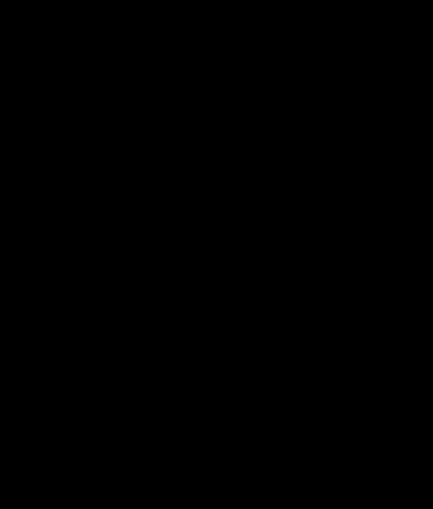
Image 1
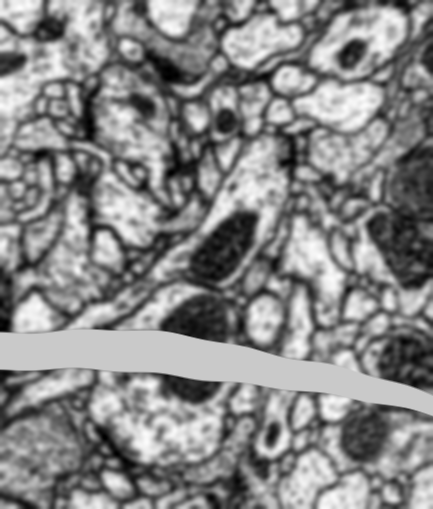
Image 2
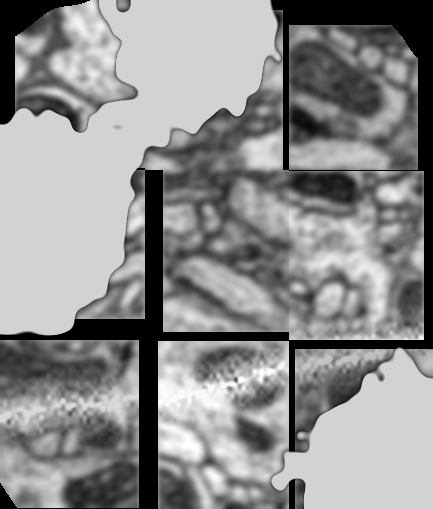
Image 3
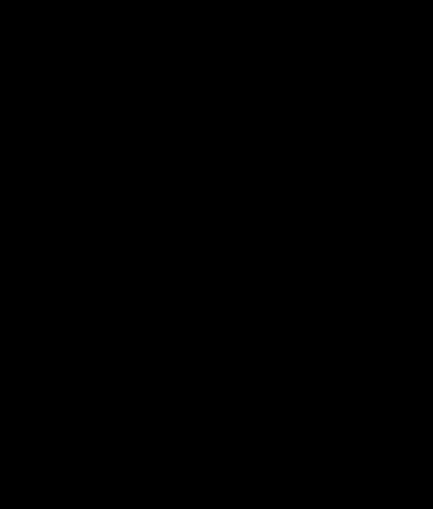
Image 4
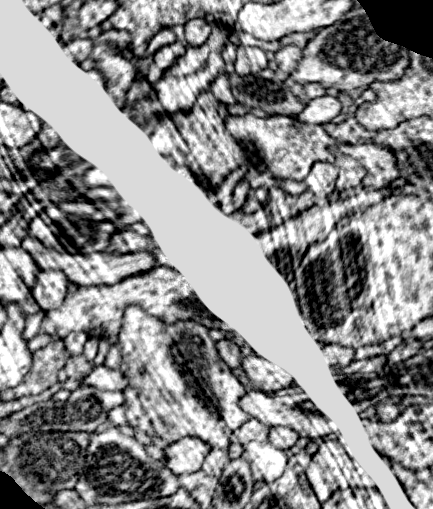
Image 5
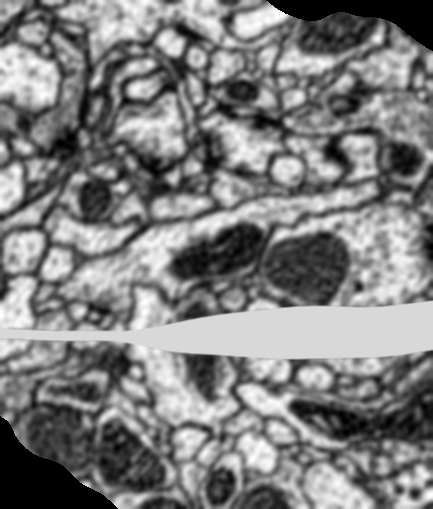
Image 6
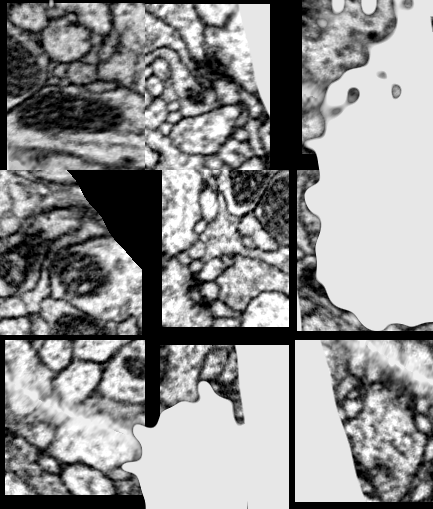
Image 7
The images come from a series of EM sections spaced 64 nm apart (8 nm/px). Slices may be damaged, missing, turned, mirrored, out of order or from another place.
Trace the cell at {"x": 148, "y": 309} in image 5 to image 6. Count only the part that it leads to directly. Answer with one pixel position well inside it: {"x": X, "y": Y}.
{"x": 226, "y": 242}

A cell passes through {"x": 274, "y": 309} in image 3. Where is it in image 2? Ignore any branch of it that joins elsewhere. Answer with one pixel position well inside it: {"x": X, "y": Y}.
{"x": 254, "y": 95}

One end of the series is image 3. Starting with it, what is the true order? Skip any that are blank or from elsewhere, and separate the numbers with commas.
3, 5, 6, 7, 2

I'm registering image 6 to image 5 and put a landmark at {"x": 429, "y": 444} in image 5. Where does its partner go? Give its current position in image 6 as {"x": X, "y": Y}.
{"x": 421, "y": 497}

